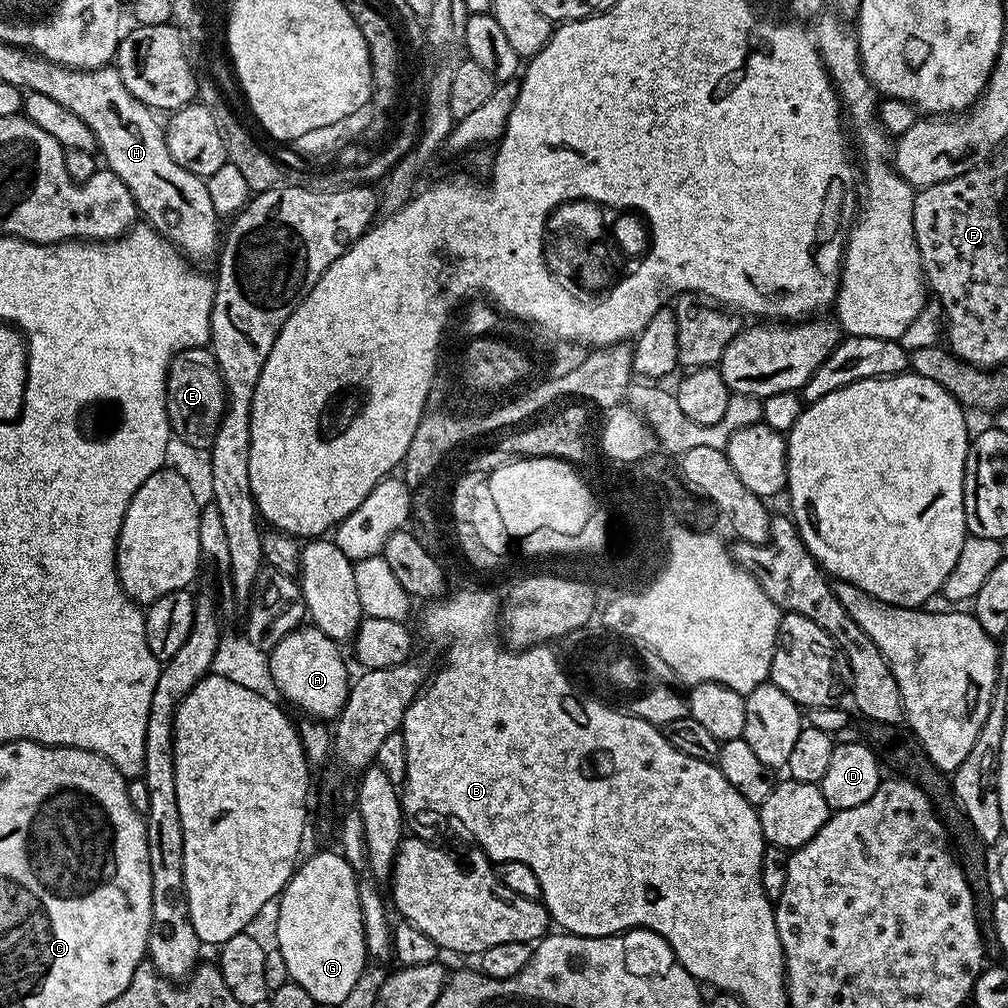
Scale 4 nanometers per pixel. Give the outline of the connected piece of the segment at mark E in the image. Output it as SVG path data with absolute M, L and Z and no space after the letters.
M211 347L187 348L172 359L168 367L168 427L177 441L192 448L211 449L227 404L224 379Z

